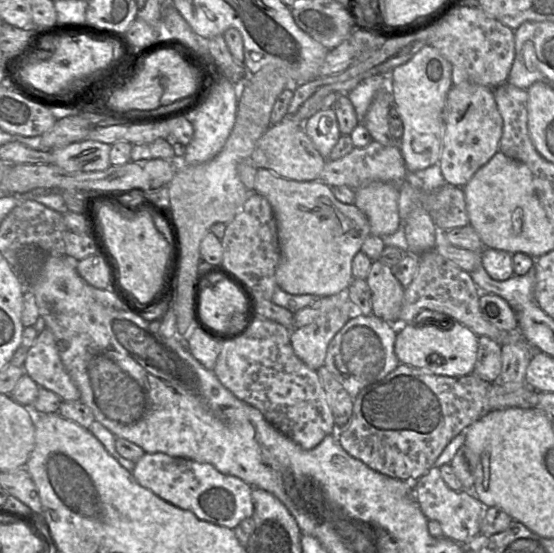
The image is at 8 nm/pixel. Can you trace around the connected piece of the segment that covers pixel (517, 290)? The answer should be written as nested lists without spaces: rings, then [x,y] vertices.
[[[483,266],[470,272],[471,278],[481,293],[495,294],[505,299],[516,314],[534,302],[534,271],[524,275],[513,275],[507,280],[492,279]]]

